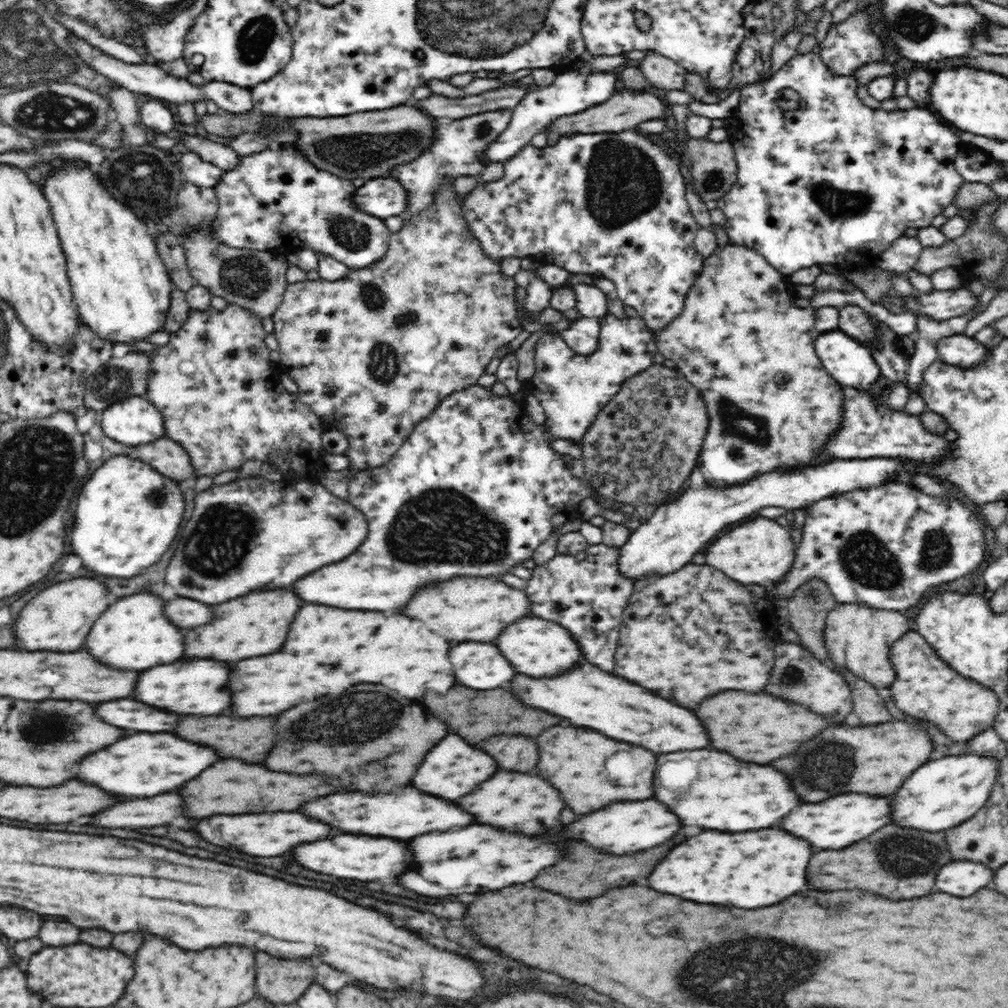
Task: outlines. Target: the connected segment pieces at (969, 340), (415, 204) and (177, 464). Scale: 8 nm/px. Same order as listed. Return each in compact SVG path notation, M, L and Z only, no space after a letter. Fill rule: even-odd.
M950 335L935 342L938 360L957 367L976 367L988 358L992 347L980 344L973 335Z
M512 109L483 112L468 116L468 118L456 119L452 126L440 126L440 138L438 142L430 147L416 161L408 165L394 166L392 178L398 179L402 187L406 189L409 202L404 210L404 217L411 219L412 215L418 215L435 202L435 192L440 190L440 183L446 179L446 174L452 176L466 176L466 174L480 174L482 168L478 166L478 154L485 150L486 144L490 145L498 136L508 128L512 116Z
M160 437L150 444L142 444L136 448L136 458L178 482L190 475L195 476L188 453L169 438Z

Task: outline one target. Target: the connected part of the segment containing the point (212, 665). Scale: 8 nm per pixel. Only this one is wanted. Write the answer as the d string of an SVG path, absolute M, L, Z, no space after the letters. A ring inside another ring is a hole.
M180 660L176 664L156 666L142 674L136 690L136 700L166 708L168 712L178 714L222 714L228 708L232 708L232 692L224 688L228 684L228 662L218 660Z

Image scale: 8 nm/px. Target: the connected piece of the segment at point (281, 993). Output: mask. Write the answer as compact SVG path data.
M256 952L256 994L270 1002L295 1004L314 982L310 960L276 960L266 952Z

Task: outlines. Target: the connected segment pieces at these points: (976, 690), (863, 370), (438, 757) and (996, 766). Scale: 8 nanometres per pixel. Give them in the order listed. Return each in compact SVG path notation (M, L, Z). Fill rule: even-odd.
M904 634L892 646L890 660L898 672L898 678L892 684L892 696L902 712L940 726L940 730L956 742L967 742L996 722L1000 712L1000 700L996 700L996 694L990 688L984 688L984 684L974 684L966 676L956 676L956 672L932 652L932 646L920 634Z
M840 330L820 332L815 338L815 353L819 356L823 368L840 385L868 390L881 375L880 367L874 360L872 351Z
M447 733L444 740L426 756L426 760L422 762L418 774L412 782L416 788L420 788L424 792L436 794L446 800L456 800L460 796L468 796L468 792L474 792L476 788L480 788L480 784L484 784L484 780L490 780L496 772L498 772L496 760L492 760L492 756L488 756L482 748L468 744L462 736Z
M972 752L932 760L912 774L904 788L894 796L894 818L902 826L940 832L970 820L988 802L992 786L1000 773L1001 759Z

